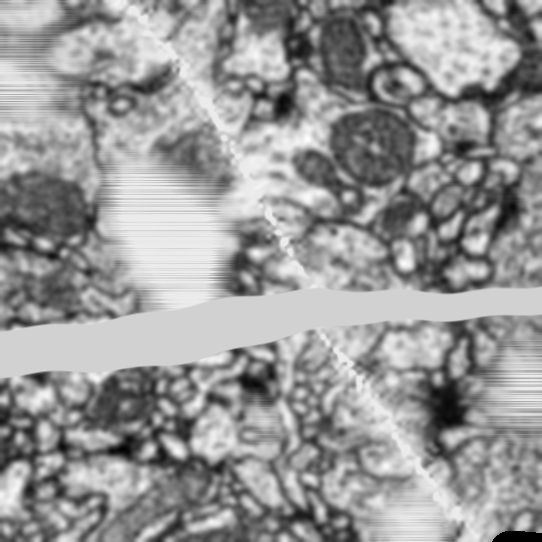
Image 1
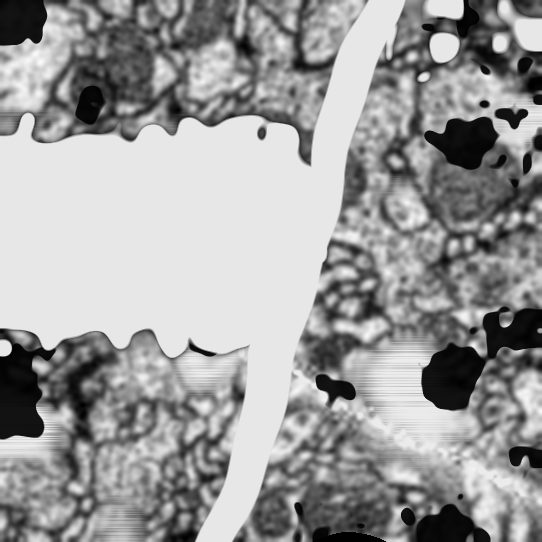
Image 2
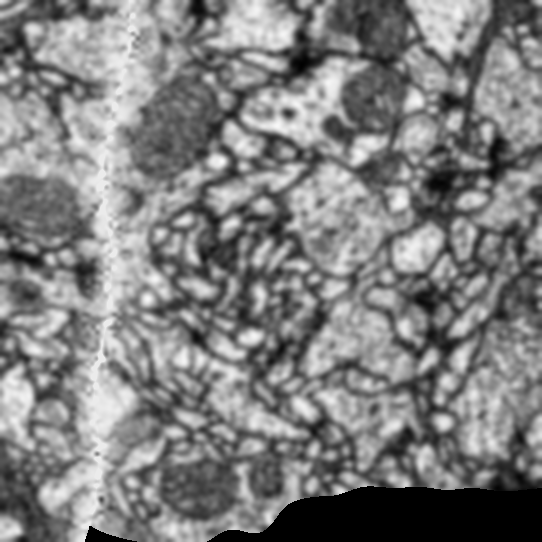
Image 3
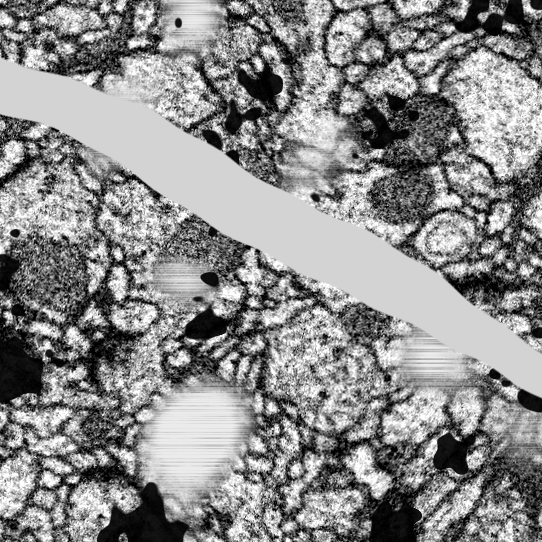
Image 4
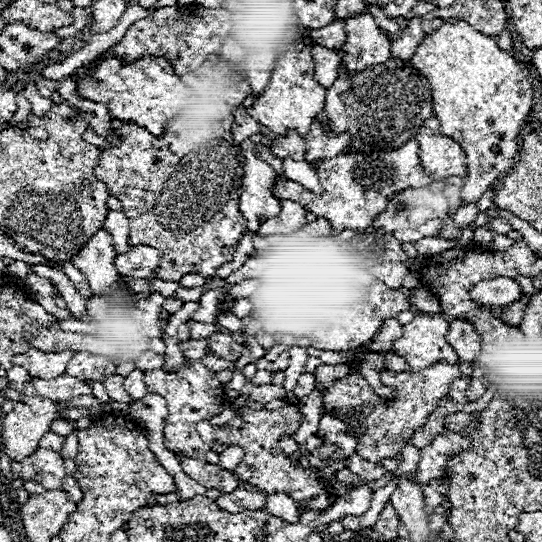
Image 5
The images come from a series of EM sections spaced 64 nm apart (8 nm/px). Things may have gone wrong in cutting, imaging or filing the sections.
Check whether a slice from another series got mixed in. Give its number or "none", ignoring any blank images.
none

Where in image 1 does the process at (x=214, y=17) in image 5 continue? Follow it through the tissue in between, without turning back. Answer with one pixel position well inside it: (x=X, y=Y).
(x=169, y=13)

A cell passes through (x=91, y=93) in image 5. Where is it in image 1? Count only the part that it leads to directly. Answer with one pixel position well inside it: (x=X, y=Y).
(x=133, y=51)

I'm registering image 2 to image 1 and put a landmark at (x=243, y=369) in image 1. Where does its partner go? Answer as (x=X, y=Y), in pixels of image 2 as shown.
(x=330, y=322)

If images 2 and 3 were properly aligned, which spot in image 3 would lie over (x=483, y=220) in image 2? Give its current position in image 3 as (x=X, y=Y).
(x=31, y=238)

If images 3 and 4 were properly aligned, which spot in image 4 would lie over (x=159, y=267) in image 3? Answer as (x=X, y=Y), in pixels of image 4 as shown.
(x=173, y=376)

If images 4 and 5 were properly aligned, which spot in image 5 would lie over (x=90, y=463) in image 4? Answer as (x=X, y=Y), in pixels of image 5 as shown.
(x=97, y=407)

